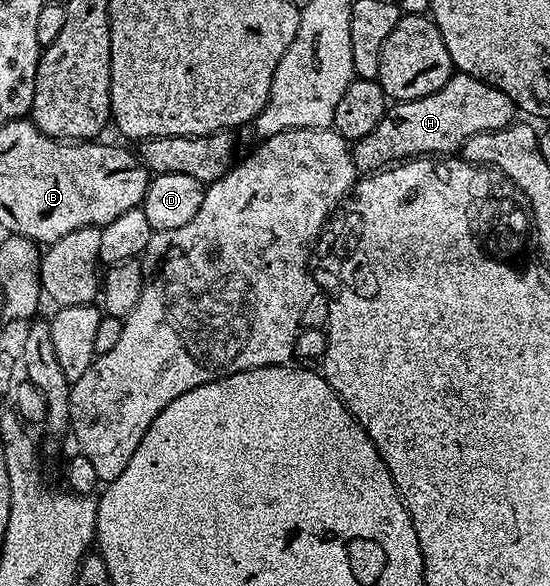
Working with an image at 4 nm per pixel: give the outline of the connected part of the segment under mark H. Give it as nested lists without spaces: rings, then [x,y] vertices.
[[[455,71],[450,81],[436,94],[428,94],[415,100],[399,100],[386,109],[380,126],[364,138],[353,141],[354,167],[359,173],[369,174],[415,156],[454,154],[465,149],[474,135],[498,131],[515,123],[516,109],[512,98],[480,78]]]

